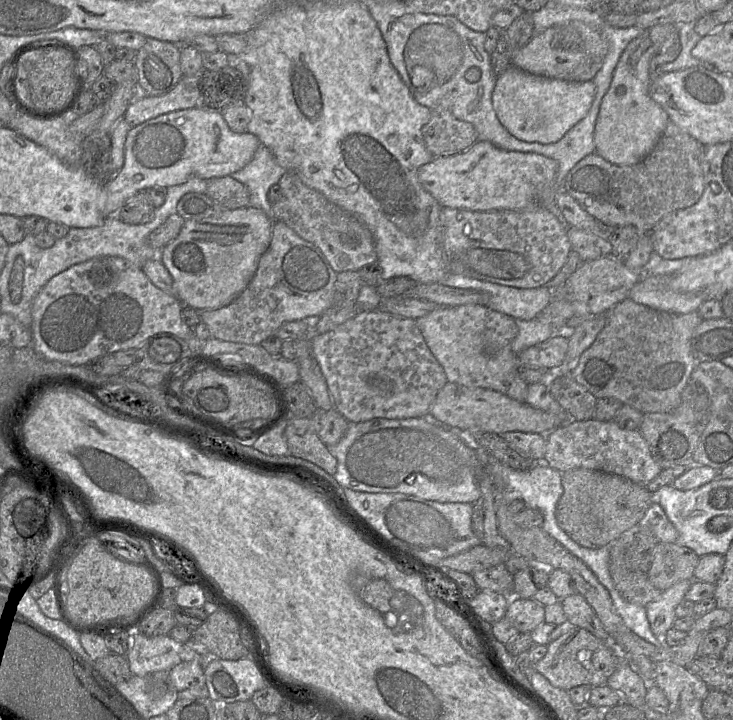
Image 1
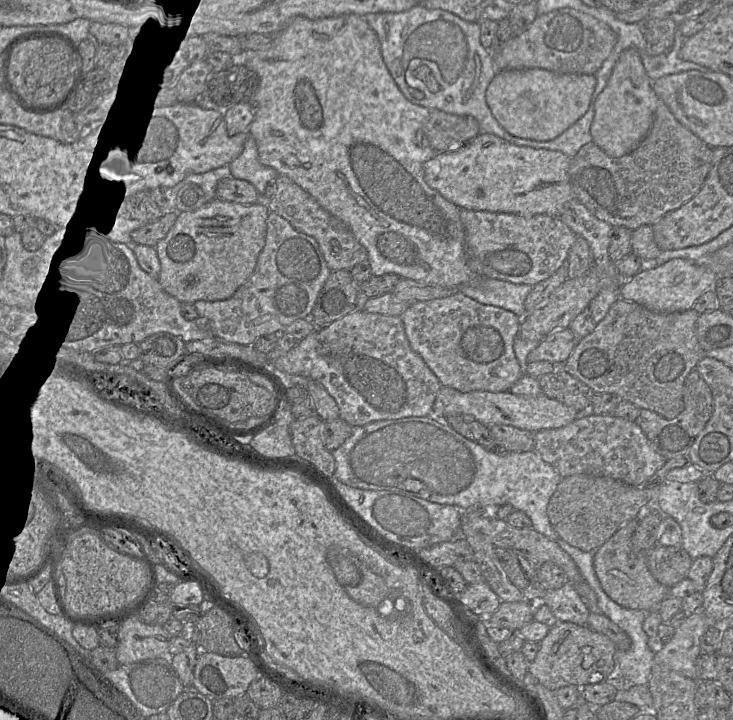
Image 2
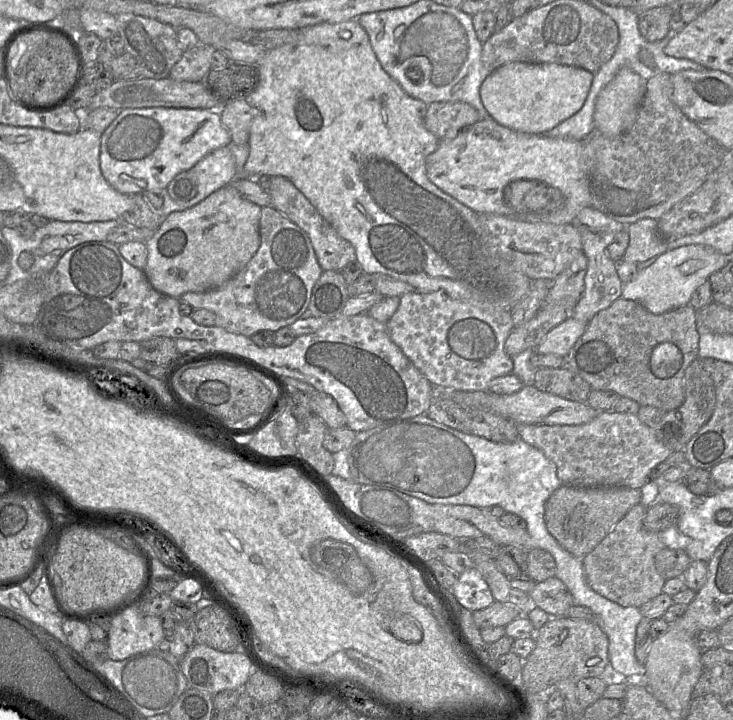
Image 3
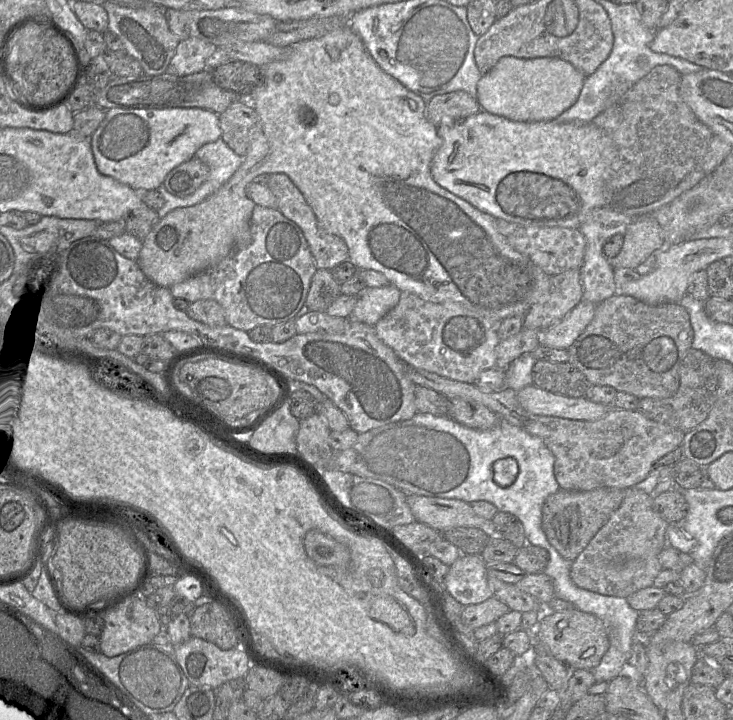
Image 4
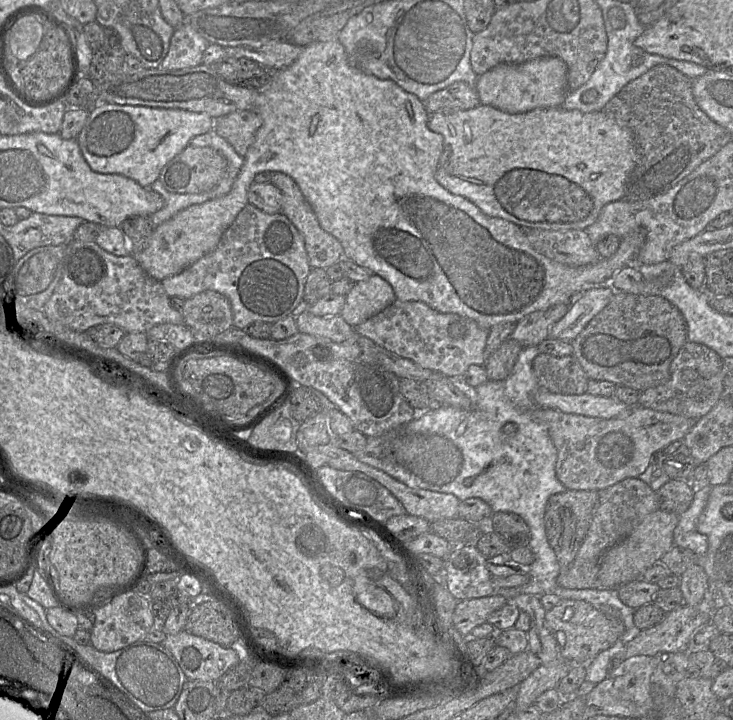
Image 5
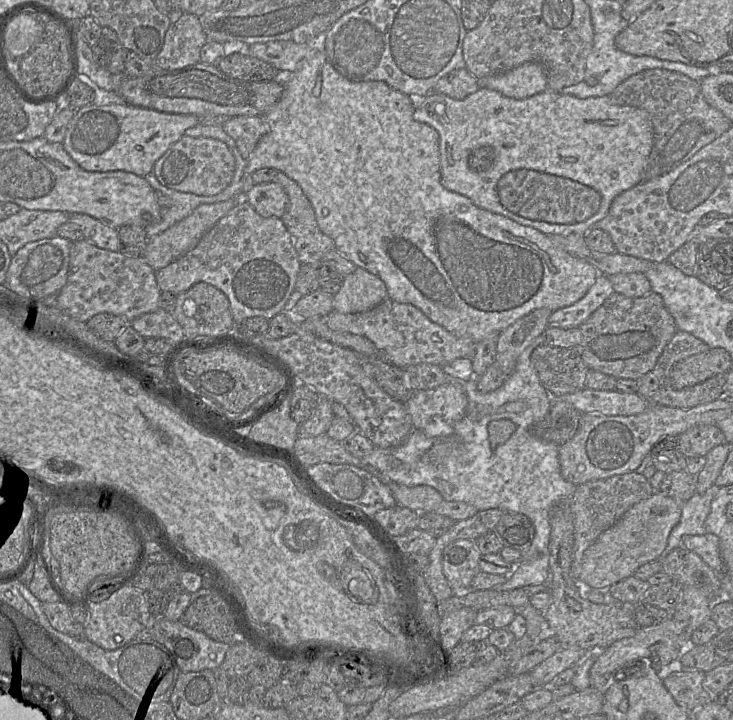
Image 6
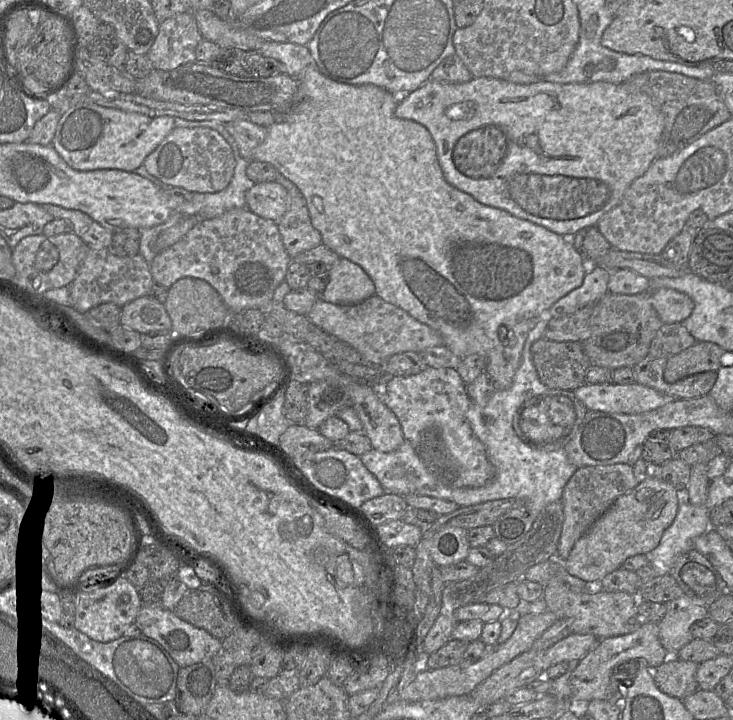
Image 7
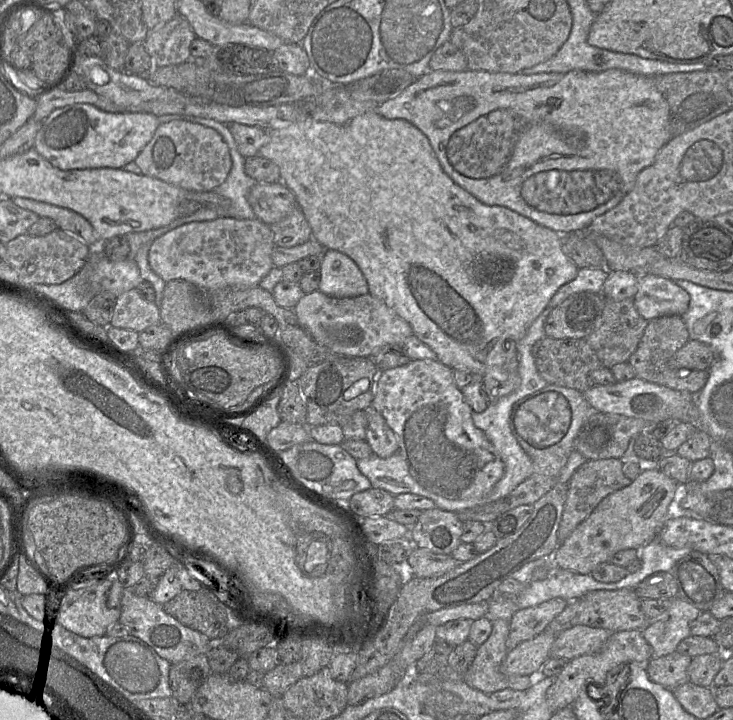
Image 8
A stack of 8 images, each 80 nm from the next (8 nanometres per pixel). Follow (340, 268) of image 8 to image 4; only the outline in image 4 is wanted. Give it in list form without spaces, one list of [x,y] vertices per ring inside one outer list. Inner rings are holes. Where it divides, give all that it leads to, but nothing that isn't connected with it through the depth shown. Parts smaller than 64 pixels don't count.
[[[394,285],[365,287],[357,295],[357,303],[349,319],[374,326],[401,298],[401,291]]]

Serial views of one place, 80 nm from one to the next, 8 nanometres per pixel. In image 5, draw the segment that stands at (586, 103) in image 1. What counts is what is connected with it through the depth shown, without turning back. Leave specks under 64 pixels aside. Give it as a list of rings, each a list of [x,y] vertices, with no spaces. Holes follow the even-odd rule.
[[[541,57],[519,64],[499,64],[478,76],[475,88],[480,104],[510,114],[560,107],[569,93],[567,65],[556,57]]]

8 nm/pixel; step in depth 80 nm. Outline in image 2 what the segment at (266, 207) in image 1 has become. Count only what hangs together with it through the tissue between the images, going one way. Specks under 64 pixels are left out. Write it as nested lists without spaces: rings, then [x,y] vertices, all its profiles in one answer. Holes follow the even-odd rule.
[[[249,135],[246,140],[242,153],[235,160],[233,160],[229,166],[231,177],[250,182],[262,196],[262,201],[268,182],[275,181],[275,179],[279,176],[275,169],[265,166],[259,161],[256,141],[251,135]]]

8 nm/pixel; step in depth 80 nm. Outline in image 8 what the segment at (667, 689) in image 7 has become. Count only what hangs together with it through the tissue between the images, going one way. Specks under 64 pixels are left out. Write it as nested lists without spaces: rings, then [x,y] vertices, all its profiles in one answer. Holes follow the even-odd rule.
[[[673,652],[666,656],[652,658],[645,664],[649,679],[673,691],[675,688],[690,682],[688,667],[691,657]]]

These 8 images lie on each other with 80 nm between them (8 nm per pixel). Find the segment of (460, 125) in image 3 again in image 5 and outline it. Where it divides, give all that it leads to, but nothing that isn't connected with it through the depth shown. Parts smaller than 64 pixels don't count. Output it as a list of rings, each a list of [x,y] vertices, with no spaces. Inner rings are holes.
[[[456,82],[423,101],[429,115],[441,109],[468,110],[480,104],[475,85]]]

